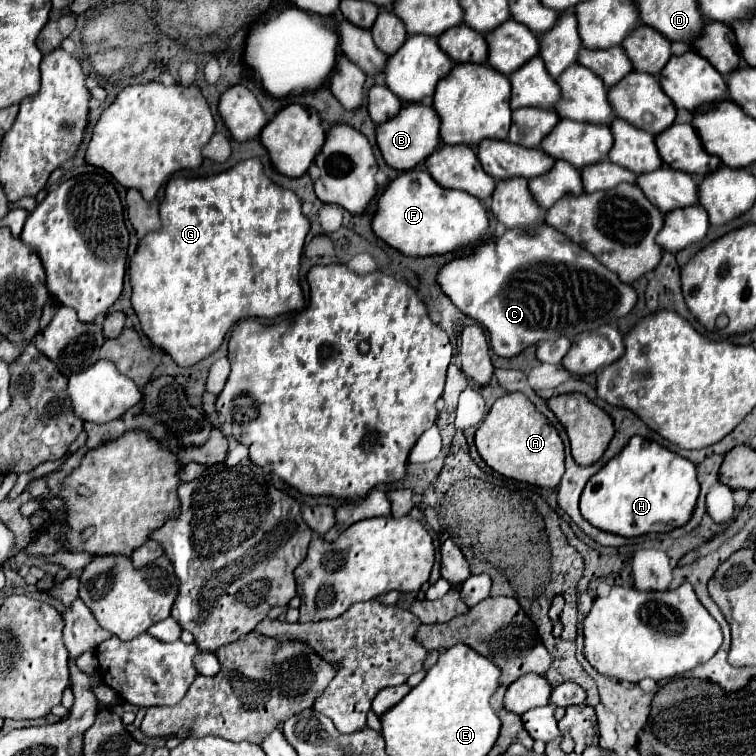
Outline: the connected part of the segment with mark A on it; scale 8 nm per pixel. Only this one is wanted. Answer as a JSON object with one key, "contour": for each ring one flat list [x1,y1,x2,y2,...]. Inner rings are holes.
{"contour":[[506,393,494,401,476,431,476,449,496,473,536,487,554,489,564,475,564,445,558,431,522,393]]}

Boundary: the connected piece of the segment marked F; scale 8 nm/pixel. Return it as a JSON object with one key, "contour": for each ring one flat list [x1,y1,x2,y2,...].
{"contour":[[412,169,398,175,384,189,378,199,378,211,374,215,372,229,390,247,410,257,454,253,492,237,488,211,480,199,464,191,442,189,430,177,430,173,422,169]]}

